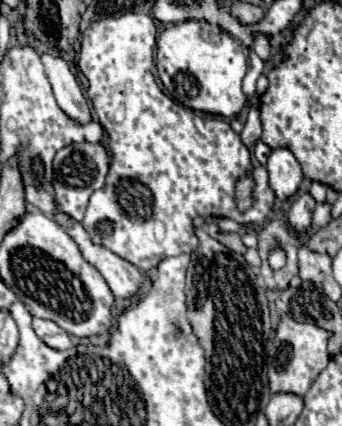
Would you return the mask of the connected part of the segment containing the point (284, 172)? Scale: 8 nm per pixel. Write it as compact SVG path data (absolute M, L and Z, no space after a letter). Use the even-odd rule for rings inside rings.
M273 148L269 154L267 162L267 172L269 172L269 184L275 192L277 198L285 200L291 194L299 190L303 172L289 148Z

